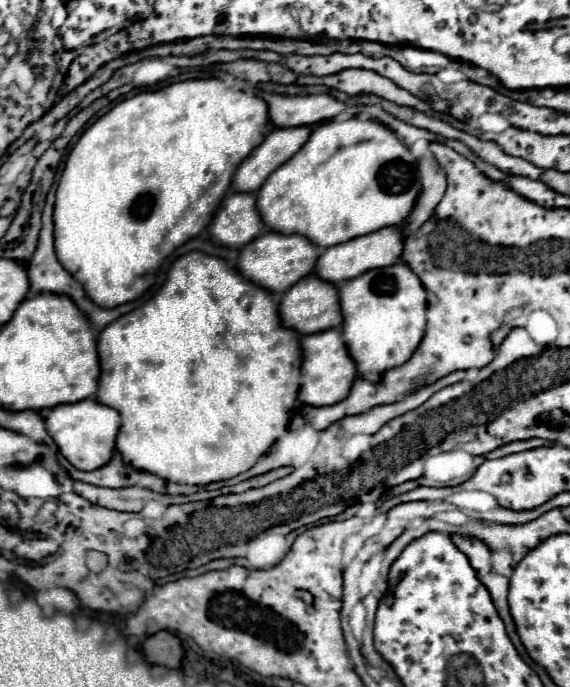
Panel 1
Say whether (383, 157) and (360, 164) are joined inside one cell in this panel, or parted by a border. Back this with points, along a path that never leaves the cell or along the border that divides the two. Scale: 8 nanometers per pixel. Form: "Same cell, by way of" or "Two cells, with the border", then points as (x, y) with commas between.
Same cell, by way of (372, 163)

